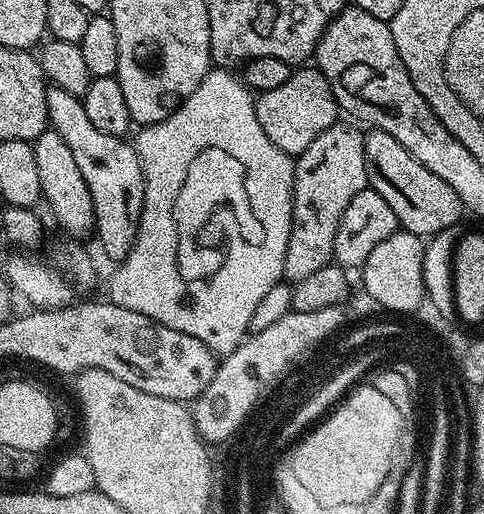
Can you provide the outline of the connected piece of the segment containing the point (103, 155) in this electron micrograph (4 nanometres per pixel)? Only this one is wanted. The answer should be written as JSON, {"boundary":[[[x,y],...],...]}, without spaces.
{"boundary":[[[47,86],[45,95],[46,118],[49,128],[54,129],[75,157],[76,167],[88,184],[92,195],[94,228],[98,245],[113,263],[120,263],[132,251],[138,217],[142,214],[146,180],[140,167],[139,155],[133,144],[125,138],[104,135],[97,130],[85,114],[81,98],[69,95],[63,88]]]}

